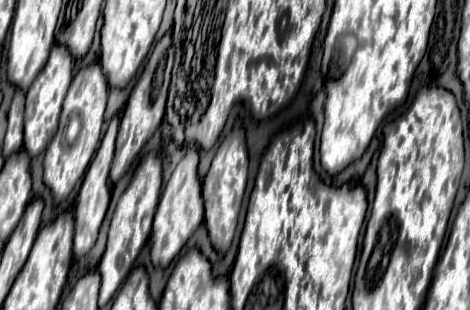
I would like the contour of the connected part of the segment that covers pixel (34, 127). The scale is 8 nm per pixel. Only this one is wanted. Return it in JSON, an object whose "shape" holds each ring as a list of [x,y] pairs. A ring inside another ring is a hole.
{"shape":[[[55,43],[51,47],[49,59],[45,67],[39,71],[39,75],[33,79],[31,87],[27,89],[27,103],[25,103],[25,149],[31,157],[45,151],[49,141],[53,139],[59,123],[61,103],[65,99],[65,93],[69,89],[73,77],[73,55],[69,55],[69,49],[65,45]]]}

